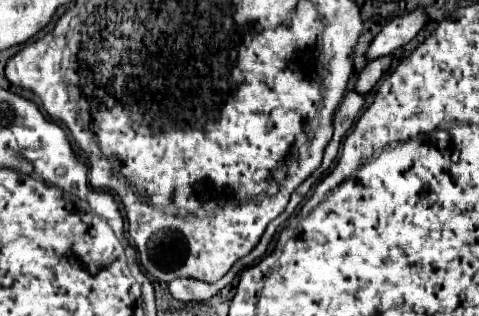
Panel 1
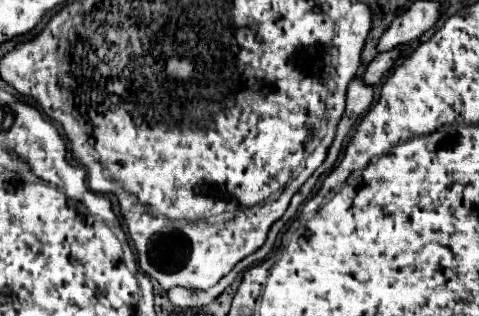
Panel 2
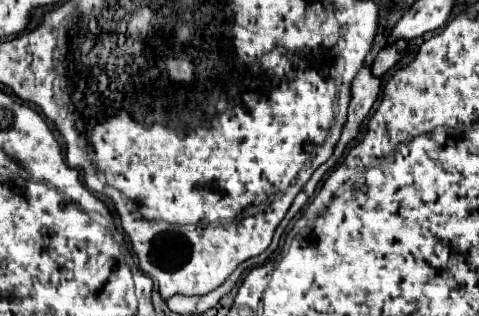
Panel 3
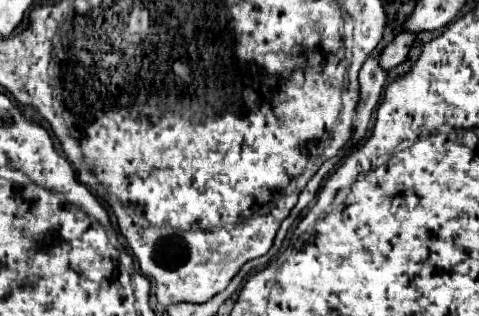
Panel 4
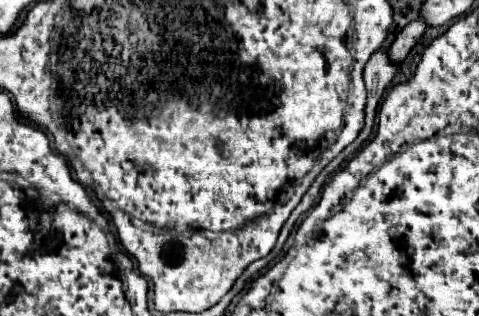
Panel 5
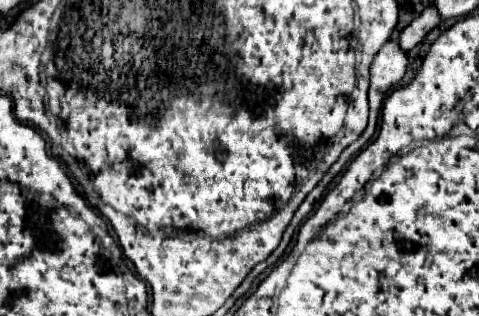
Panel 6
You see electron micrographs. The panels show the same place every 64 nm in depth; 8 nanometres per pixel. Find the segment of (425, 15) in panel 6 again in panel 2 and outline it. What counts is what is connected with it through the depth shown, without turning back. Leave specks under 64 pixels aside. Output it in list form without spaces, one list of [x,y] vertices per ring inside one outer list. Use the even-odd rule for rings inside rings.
[[[394,48],[394,50],[390,50],[390,52],[380,52],[380,54],[376,54],[376,58],[368,64],[368,68],[366,68],[366,72],[364,72],[364,76],[362,76],[362,82],[366,84],[366,86],[376,86],[378,82],[380,82],[380,78],[392,68],[392,64],[394,64],[394,60],[398,58],[398,50]]]

